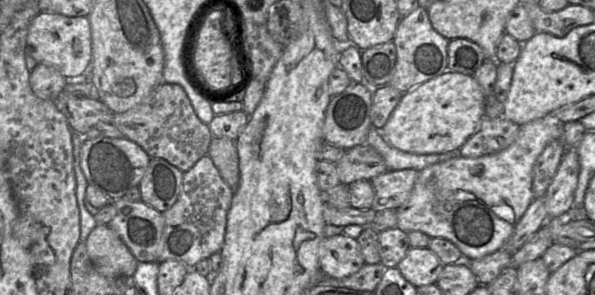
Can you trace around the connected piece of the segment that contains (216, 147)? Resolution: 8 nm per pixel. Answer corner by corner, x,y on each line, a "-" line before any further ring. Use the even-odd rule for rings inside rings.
213,137
207,155
212,159
223,180
235,191
240,179
235,141
229,138

